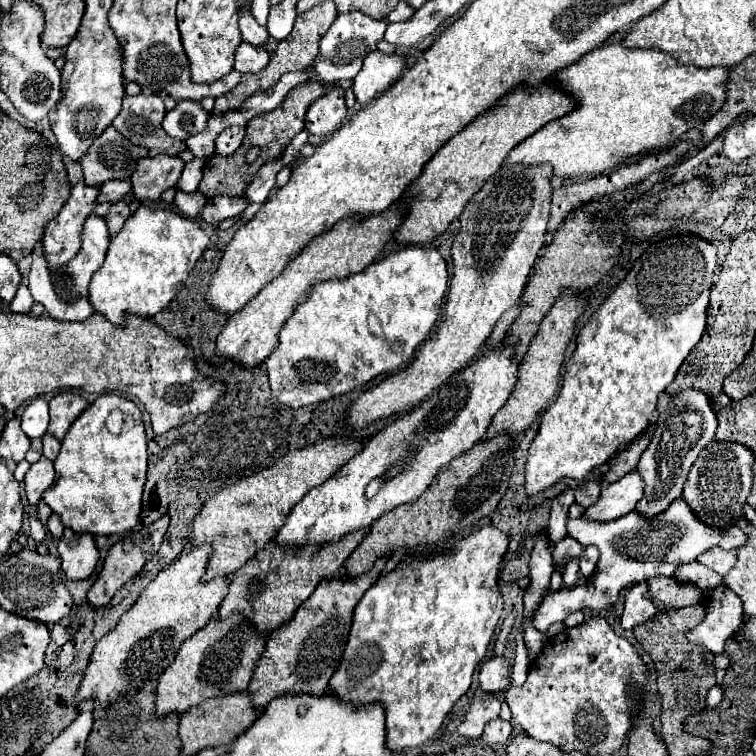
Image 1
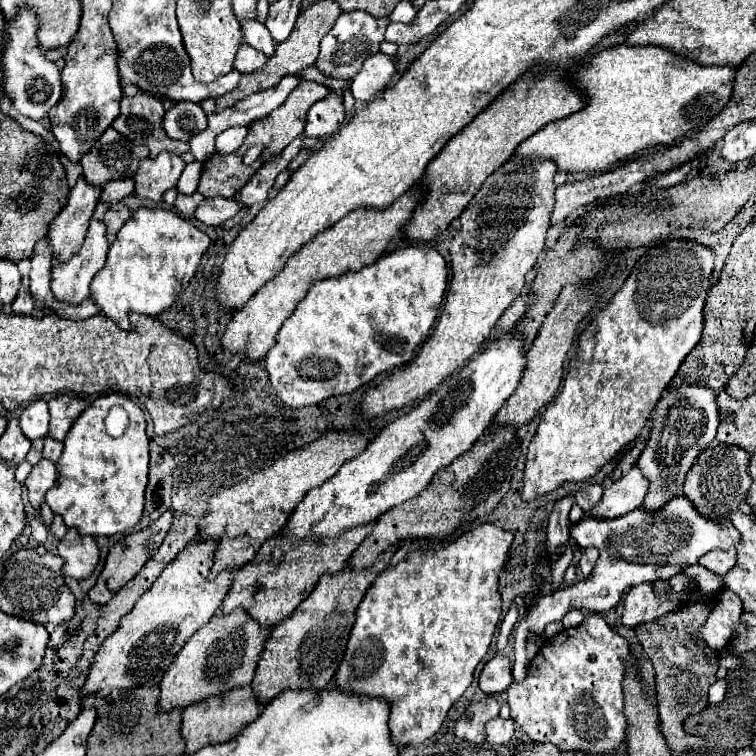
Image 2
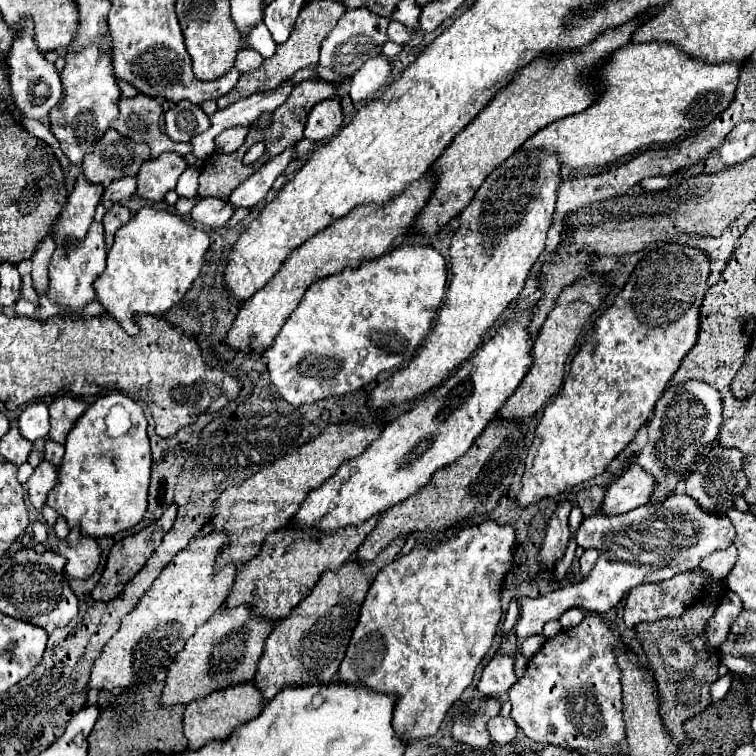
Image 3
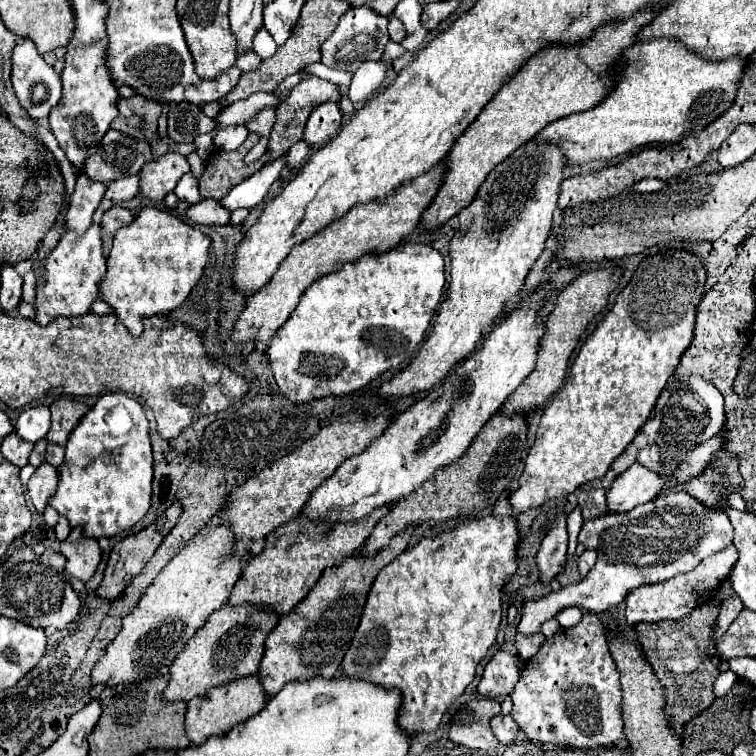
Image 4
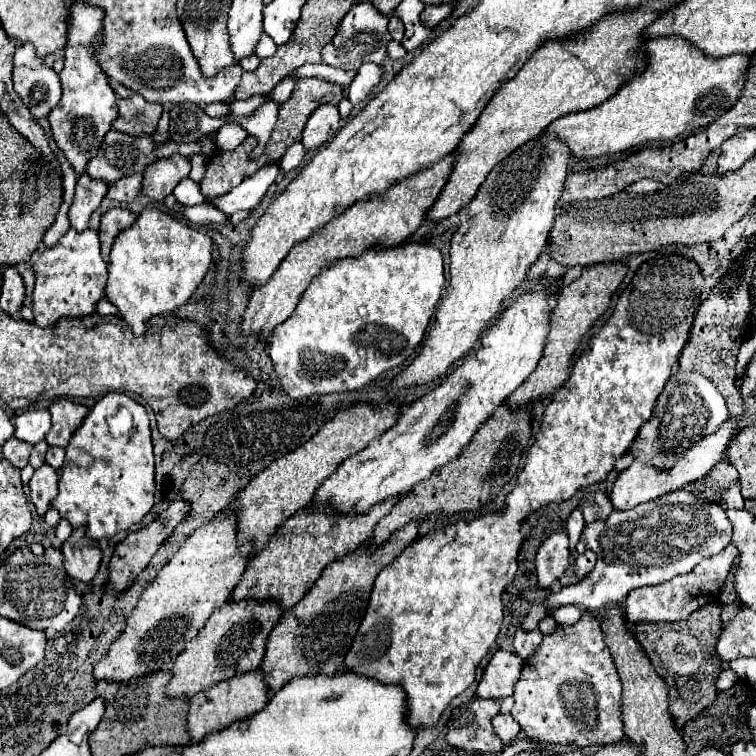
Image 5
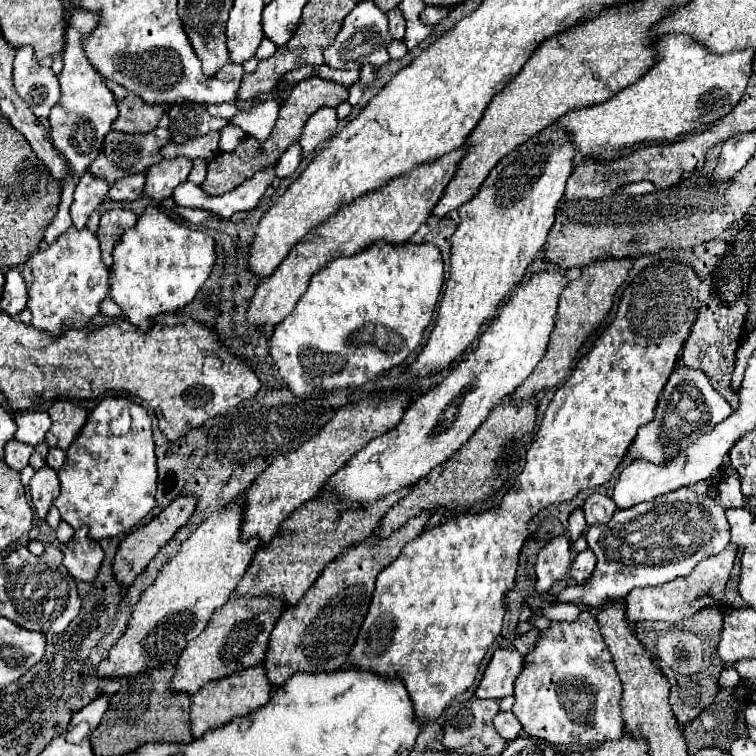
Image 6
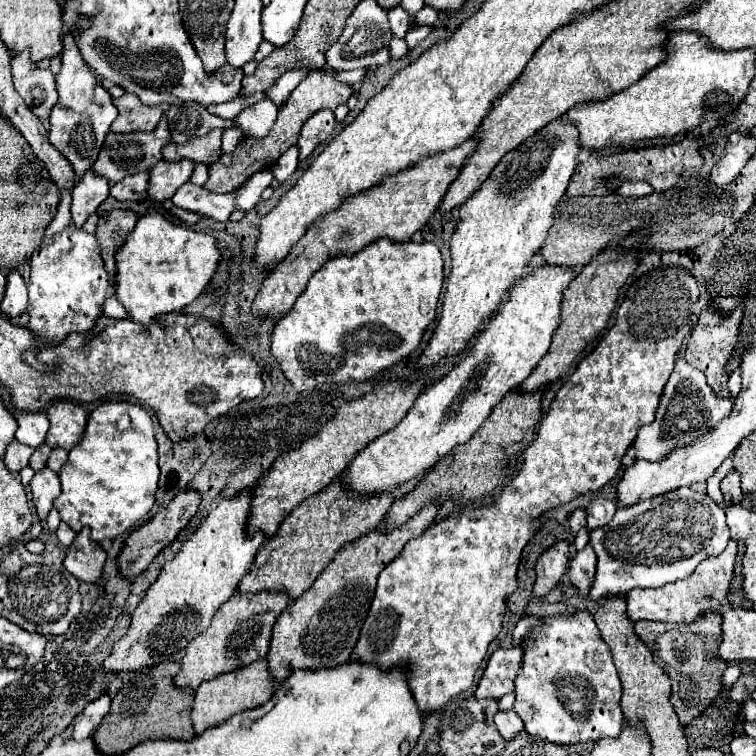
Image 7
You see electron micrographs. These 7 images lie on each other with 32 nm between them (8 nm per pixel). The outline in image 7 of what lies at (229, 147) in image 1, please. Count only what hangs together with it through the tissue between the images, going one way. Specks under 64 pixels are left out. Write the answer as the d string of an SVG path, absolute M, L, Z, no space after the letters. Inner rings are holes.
M224 128L224 136L222 136L222 152L232 152L238 142L244 138L240 128Z

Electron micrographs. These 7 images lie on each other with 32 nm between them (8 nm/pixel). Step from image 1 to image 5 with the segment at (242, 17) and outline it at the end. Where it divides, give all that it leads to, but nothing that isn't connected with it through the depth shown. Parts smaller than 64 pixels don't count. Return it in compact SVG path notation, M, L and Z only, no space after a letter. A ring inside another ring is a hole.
M262 34L260 36L260 40L258 40L258 44L256 44L256 50L254 50L254 54L258 56L258 58L268 58L268 56L272 56L274 52L276 52L276 44L274 44L274 40L270 38L270 36L266 36L266 34Z

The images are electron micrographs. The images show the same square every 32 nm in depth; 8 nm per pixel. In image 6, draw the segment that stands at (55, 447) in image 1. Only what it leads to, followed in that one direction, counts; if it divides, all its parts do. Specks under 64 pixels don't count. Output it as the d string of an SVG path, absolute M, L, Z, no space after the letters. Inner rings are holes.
M50 448L48 456L46 456L46 464L54 470L58 470L62 464L64 464L64 458L66 458L66 452L62 448Z

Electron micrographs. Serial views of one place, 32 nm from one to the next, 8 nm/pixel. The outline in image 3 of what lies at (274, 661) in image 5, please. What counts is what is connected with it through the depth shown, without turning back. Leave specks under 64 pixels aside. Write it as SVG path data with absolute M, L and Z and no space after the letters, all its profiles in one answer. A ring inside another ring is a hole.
M406 536L394 540L386 550L382 550L374 562L358 566L354 560L348 560L336 572L324 572L318 584L312 588L310 596L302 600L294 612L280 620L264 644L264 654L258 662L254 684L260 690L264 702L272 700L284 686L306 686L306 684L328 684L334 680L338 666L344 658L352 628L356 626L360 604L374 582L376 574L390 564L400 548L404 546Z

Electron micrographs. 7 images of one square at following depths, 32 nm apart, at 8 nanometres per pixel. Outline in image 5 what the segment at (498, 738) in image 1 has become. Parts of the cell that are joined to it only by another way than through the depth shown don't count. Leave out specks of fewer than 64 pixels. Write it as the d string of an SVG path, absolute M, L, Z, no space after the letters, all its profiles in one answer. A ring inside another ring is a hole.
M498 714L492 720L492 726L494 726L496 736L502 740L502 744L514 742L516 736L518 736L518 732L520 732L520 726L516 724L516 720L510 714Z

